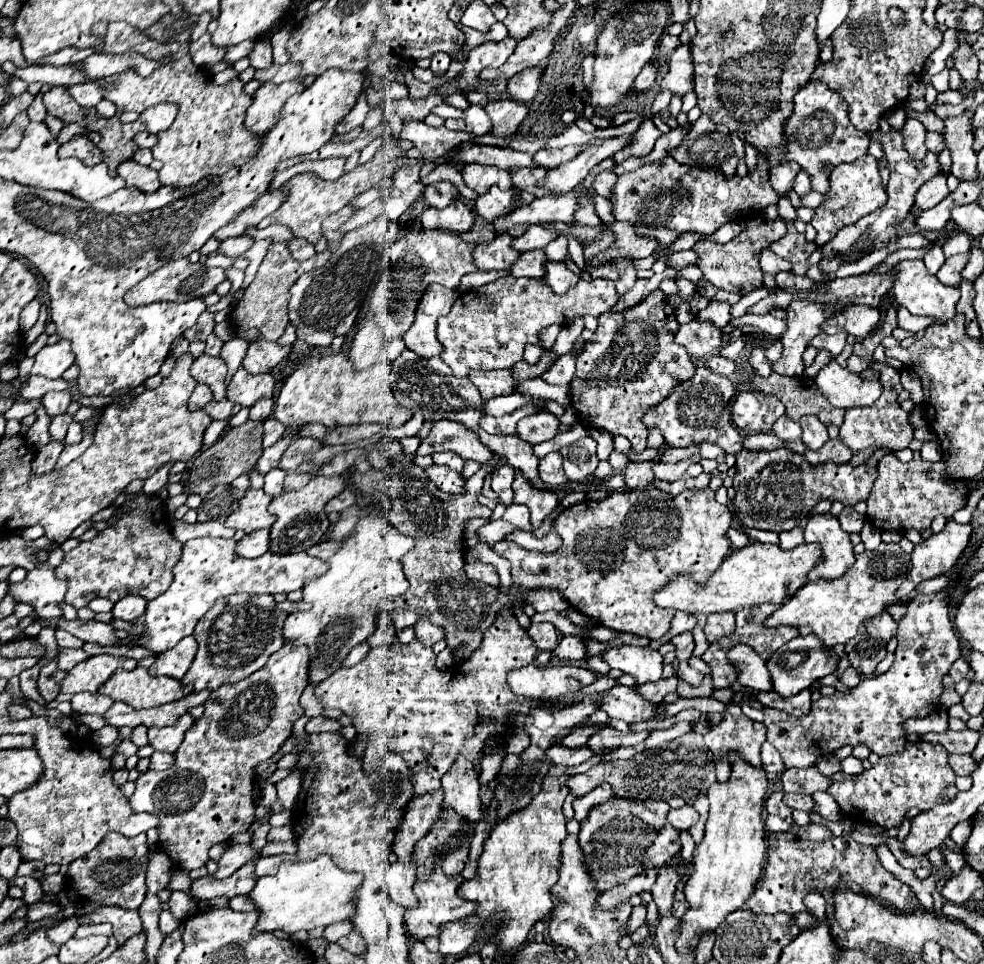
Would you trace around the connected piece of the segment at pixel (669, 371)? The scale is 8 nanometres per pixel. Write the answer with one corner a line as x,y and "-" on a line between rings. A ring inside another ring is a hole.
655,290
639,306
633,306
633,310
601,314
595,340
587,342
583,352
577,356
577,372
571,380
571,404
579,412
581,424
587,428
601,428
611,434
625,436
635,452
647,448
647,428
641,422
643,414
651,406
659,404
671,392
673,386
677,386
683,380
689,380
695,370
691,356
683,350
683,346
673,342
679,322
675,320
673,308
663,306
663,300
665,294
661,290

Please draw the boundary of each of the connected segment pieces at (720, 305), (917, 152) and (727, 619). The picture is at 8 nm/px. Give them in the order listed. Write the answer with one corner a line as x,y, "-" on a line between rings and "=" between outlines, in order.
711,300
705,310
697,312
697,318
699,318
699,320
711,320
715,326
725,328
727,322
731,320
729,304
727,304
727,302
715,302
715,300
=
909,118
905,122
905,150
909,152
911,158
919,160
925,158
927,148
925,148
925,126
919,120
=
733,612
707,616
707,624
705,624
707,642
717,642
719,638
729,636
733,630
735,630
735,614

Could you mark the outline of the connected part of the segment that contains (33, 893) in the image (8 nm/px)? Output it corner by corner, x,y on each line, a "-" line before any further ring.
17,876
13,880
9,880
11,886
19,886
21,890
25,890
25,902
27,904
33,904
33,902
39,902
43,898
43,888
41,888
41,882
31,878
31,876

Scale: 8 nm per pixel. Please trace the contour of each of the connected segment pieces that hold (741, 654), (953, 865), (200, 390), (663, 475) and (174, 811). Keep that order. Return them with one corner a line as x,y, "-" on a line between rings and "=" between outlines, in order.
737,644
727,652
727,658
735,666
737,682
741,686
749,686
753,690
771,690
771,676
765,660
761,660
751,646
=
945,843
940,845
940,851
942,852
943,856
945,856
945,860
947,860
949,868
953,870
953,874
957,874
957,872
959,872
959,868
965,864
965,858
961,856
961,853
956,853
948,849
=
199,384
199,386
193,390
193,394
191,394
191,398
189,398
187,408
189,408
189,410
199,410
199,408
203,408
211,398
213,398
211,390
207,390
207,386
=
693,456
693,458
689,458
689,460
679,462
679,464
663,464
663,462
655,462
653,474
655,474
655,478
659,478
659,480
675,482
675,480
679,480
679,478
687,472
689,464
693,464
693,462
697,462
697,460
699,460
699,456
=
285,642
263,670
243,682
213,690
205,702
205,714
185,732
175,764
163,772
147,770
135,780
137,788
129,804
135,812
151,812
159,818
159,846
179,868
205,866
211,846
253,824
255,766
277,754
291,736
295,720
305,714
299,698
307,686
309,660
307,646

